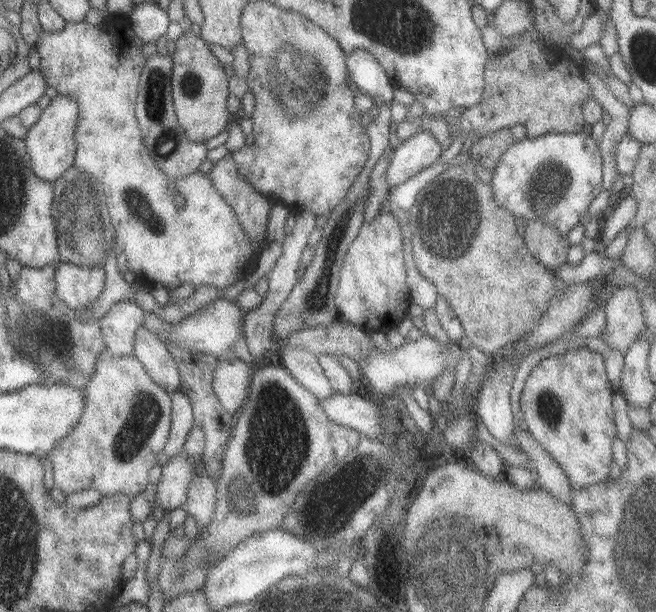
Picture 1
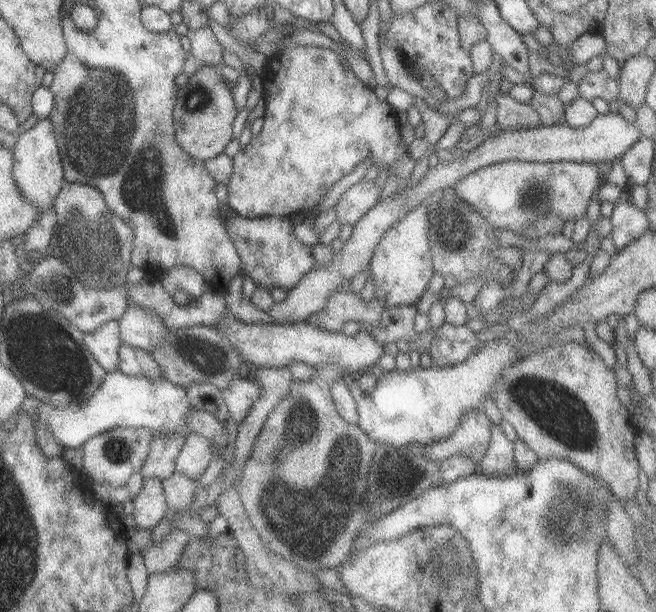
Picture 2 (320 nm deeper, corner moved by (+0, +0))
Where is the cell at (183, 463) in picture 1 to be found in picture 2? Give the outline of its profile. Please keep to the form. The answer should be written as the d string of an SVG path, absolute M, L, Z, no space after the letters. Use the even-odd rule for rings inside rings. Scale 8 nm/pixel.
M145 479L141 489L127 505L126 517L130 527L142 530L153 528L166 514L167 505L159 479Z

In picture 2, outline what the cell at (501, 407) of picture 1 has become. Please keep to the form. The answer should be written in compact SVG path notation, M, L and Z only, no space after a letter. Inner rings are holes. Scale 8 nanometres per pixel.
M489 422L490 439L484 455L478 462L478 474L485 477L501 476L512 471L512 442L509 442L499 426Z

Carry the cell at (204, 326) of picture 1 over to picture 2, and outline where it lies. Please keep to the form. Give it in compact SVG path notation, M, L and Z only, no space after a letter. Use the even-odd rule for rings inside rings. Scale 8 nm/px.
M127 306L117 321L121 344L147 352L163 342L167 331L158 316L138 306Z

